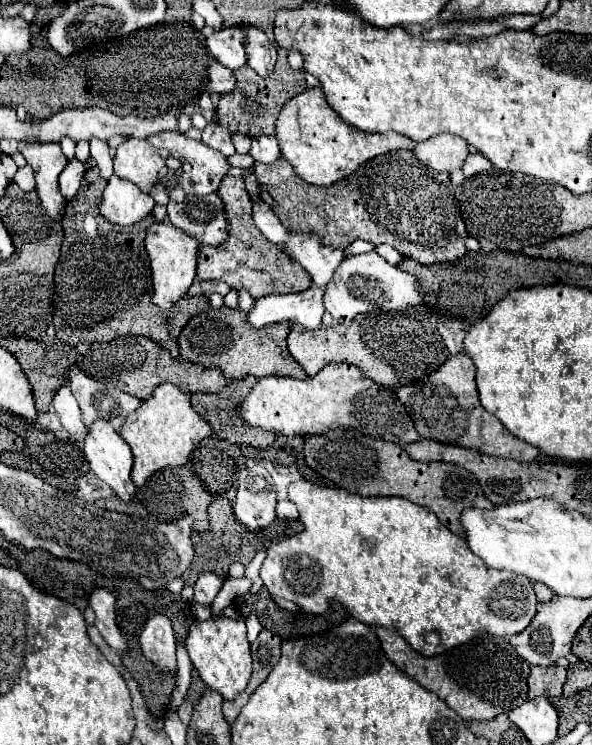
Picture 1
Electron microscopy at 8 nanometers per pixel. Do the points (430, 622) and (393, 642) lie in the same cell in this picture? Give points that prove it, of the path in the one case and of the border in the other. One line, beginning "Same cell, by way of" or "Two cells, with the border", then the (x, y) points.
Two cells, with the border (381, 627), (398, 631), (407, 640), (407, 643), (410, 643), (412, 648), (415, 648), (415, 651), (427, 656)

